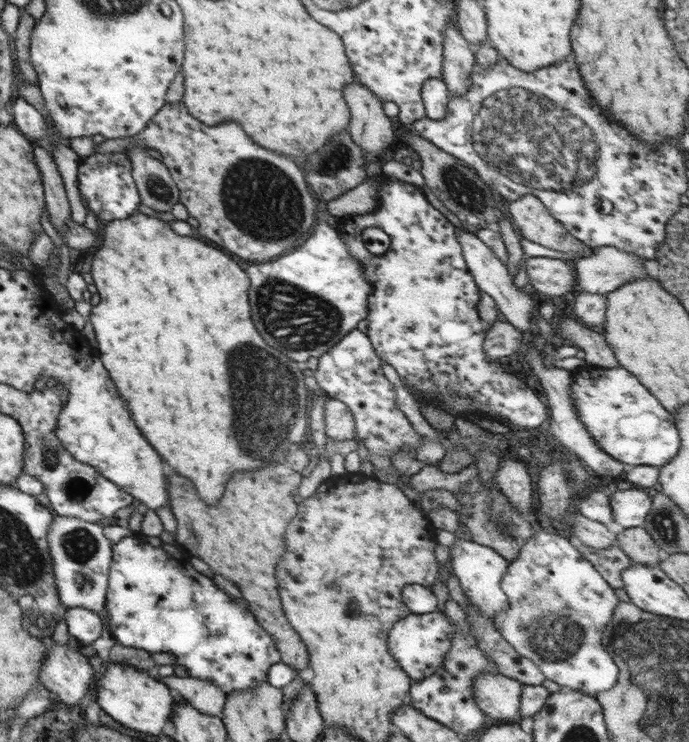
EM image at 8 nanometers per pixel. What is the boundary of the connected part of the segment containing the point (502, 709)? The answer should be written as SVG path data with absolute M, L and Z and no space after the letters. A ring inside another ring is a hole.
M483 672L473 678L473 699L480 712L494 722L518 722L524 684L500 673Z

